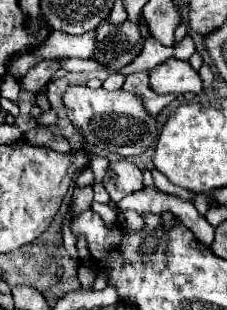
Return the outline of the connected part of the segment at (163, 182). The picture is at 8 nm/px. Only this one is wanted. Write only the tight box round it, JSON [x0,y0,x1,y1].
[151,170,195,201]

